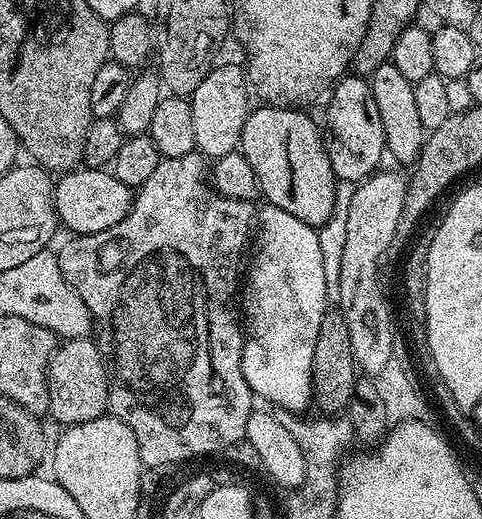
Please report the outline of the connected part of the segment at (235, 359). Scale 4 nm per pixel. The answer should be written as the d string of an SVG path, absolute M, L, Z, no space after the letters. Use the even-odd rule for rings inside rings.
M197 151L187 153L183 157L171 157L170 159L162 157L159 165L155 165L155 173L151 173L151 177L147 177L147 181L136 192L133 207L127 213L127 217L123 217L123 221L119 221L119 225L115 229L115 235L125 242L125 264L114 275L93 275L93 262L96 261L97 254L101 251L101 242L103 242L100 235L73 235L57 251L59 269L63 273L63 277L75 289L75 293L79 293L79 297L83 297L83 305L87 305L87 309L93 314L95 342L105 357L111 383L115 388L116 402L112 404L111 415L122 419L134 430L138 437L138 443L147 445L145 441L151 441L149 445L155 445L157 455L161 459L167 460L170 465L181 463L184 459L193 459L196 455L209 455L212 451L221 451L224 447L233 447L237 442L242 442L245 439L247 417L251 417L251 413L255 409L255 403L253 403L253 401L255 402L255 394L249 388L247 378L243 375L241 368L243 345L245 344L243 323L238 315L239 307L233 304L233 298L237 295L237 278L240 275L242 278L243 275L241 254L245 251L245 242L248 239L250 242L251 232L255 227L255 207L253 203L244 203L223 197L211 186L210 179L206 156ZM177 415L179 415L179 419L181 419L181 415L183 415L183 419L187 415L189 423L183 423L183 427L179 427L177 431L157 431L159 421L169 423L169 419L177 419ZM193 415L205 415L205 419L199 421Z

